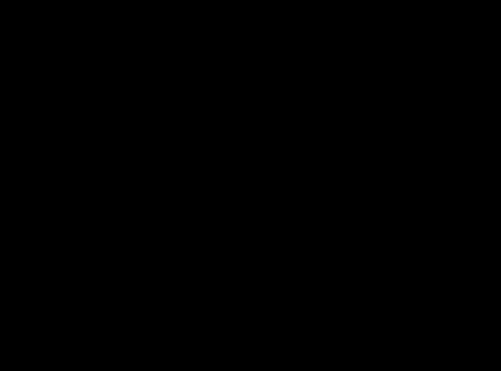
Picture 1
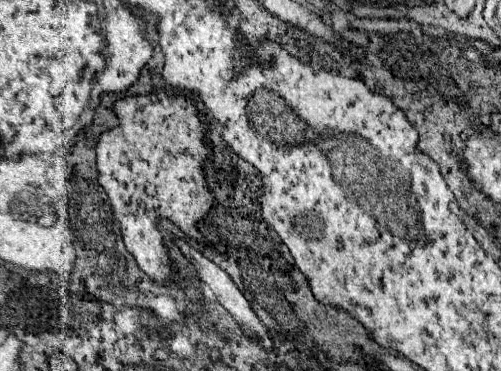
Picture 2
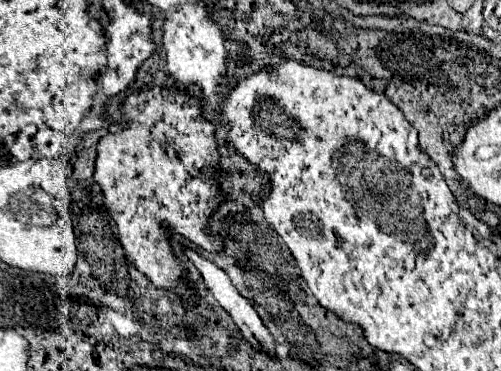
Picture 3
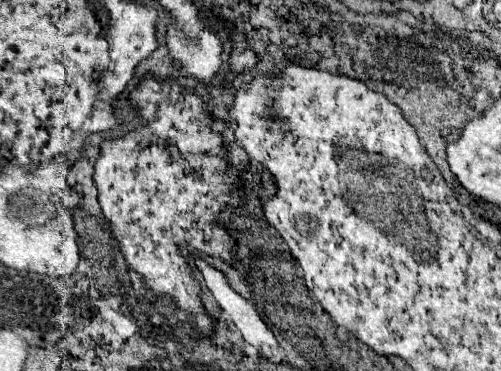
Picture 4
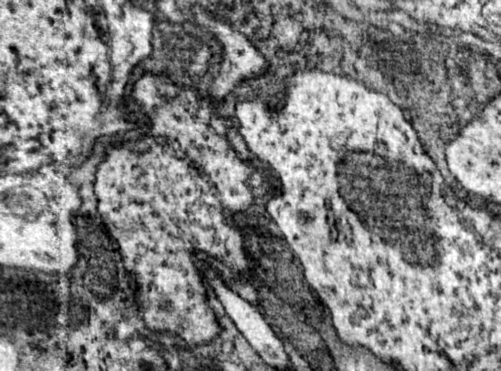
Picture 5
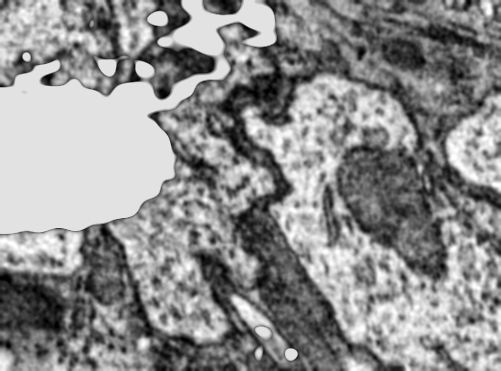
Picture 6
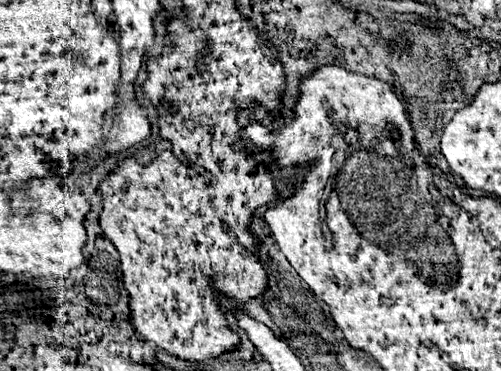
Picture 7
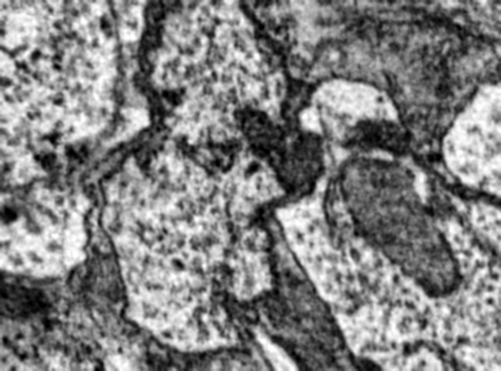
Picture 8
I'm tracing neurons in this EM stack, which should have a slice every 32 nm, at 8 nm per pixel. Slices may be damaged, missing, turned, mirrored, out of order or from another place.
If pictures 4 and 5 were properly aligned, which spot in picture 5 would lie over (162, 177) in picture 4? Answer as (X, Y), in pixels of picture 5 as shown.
(164, 175)

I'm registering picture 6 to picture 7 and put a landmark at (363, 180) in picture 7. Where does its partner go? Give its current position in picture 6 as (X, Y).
(363, 177)

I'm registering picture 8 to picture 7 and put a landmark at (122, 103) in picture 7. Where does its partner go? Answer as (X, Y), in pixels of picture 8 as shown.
(120, 97)

